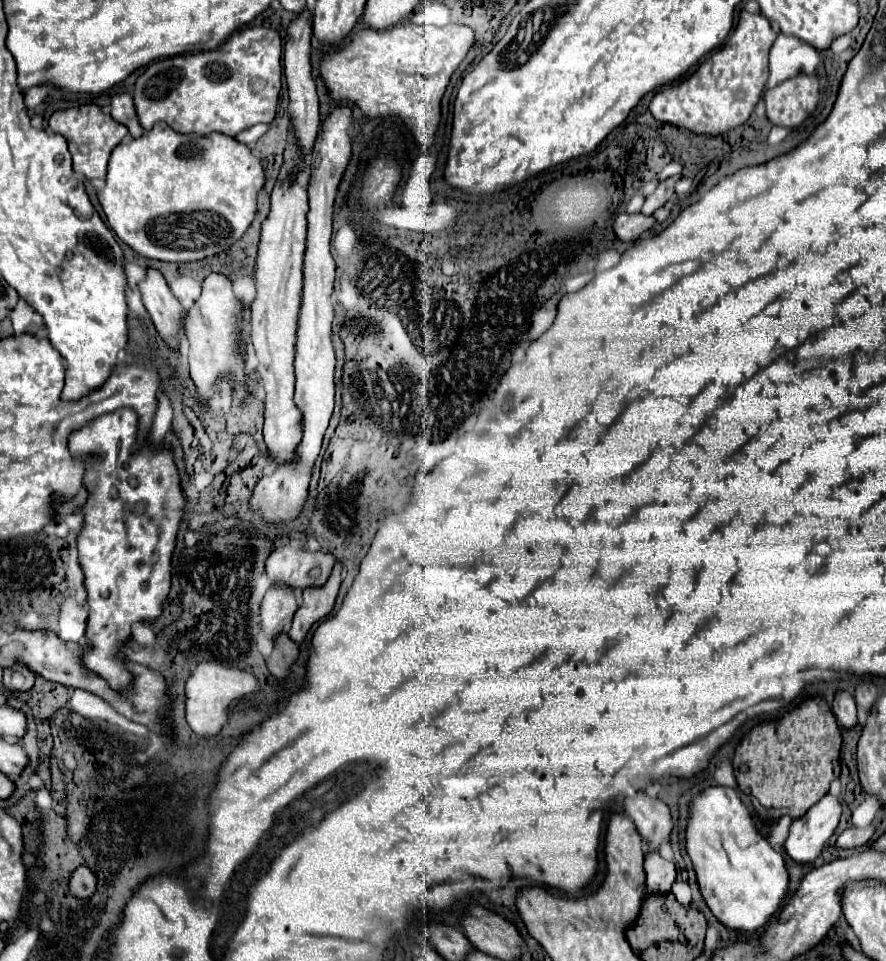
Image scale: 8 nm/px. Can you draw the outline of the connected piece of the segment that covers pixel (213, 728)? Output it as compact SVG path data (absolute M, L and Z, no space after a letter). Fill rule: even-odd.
M205 661L199 663L195 673L187 679L185 693L187 693L187 723L193 729L193 733L201 739L213 739L221 733L221 729L227 725L227 719L231 717L231 705L237 705L241 699L259 693L261 685L255 675L249 671L241 671L237 667L225 667L225 663L217 661Z

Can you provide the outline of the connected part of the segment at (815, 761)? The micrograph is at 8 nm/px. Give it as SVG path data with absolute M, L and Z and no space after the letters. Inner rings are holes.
M837 691L833 711L823 697L813 695L781 719L755 725L747 737L739 741L731 761L733 773L739 789L751 799L755 811L763 819L779 819L781 815L797 819L805 815L829 791L829 783L839 777L841 733L835 717L845 727L857 723L857 709L851 693Z

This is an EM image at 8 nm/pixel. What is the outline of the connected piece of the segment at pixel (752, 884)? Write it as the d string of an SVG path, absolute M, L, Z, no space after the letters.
M713 785L693 797L685 849L693 861L703 899L725 927L755 933L781 907L789 883L785 861L755 829L749 809L733 787Z

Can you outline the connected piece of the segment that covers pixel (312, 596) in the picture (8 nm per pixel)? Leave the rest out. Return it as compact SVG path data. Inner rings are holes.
M335 563L329 581L323 587L313 587L313 589L303 591L303 603L295 613L291 629L287 631L293 643L297 643L299 647L307 645L305 637L309 629L333 611L335 599L339 593L339 585L341 585L341 563Z

